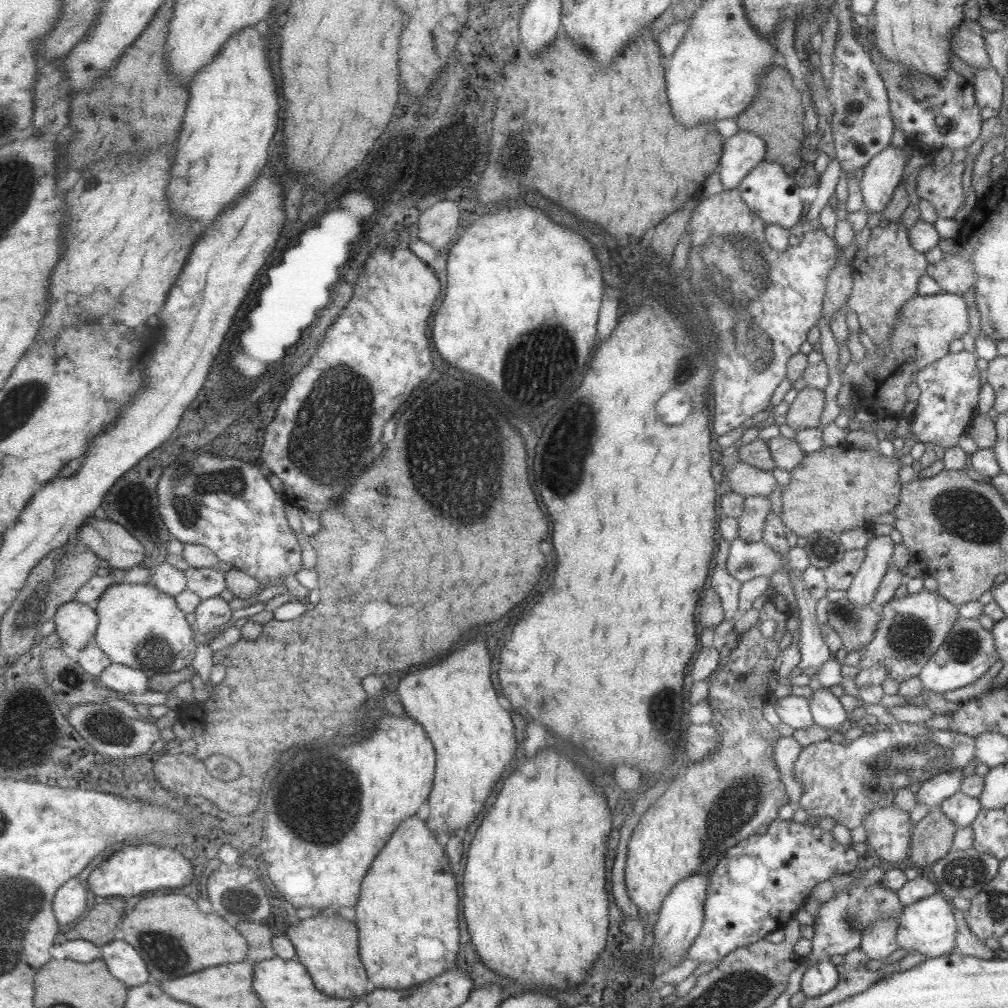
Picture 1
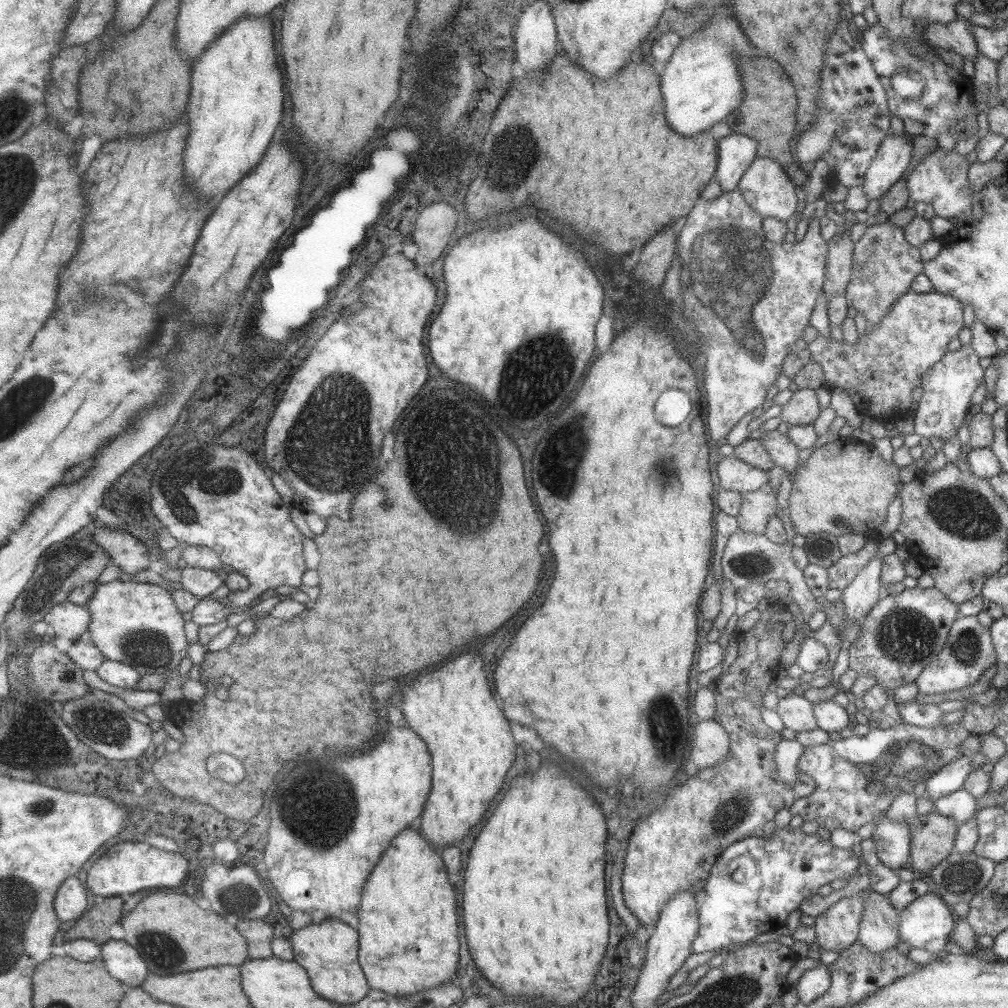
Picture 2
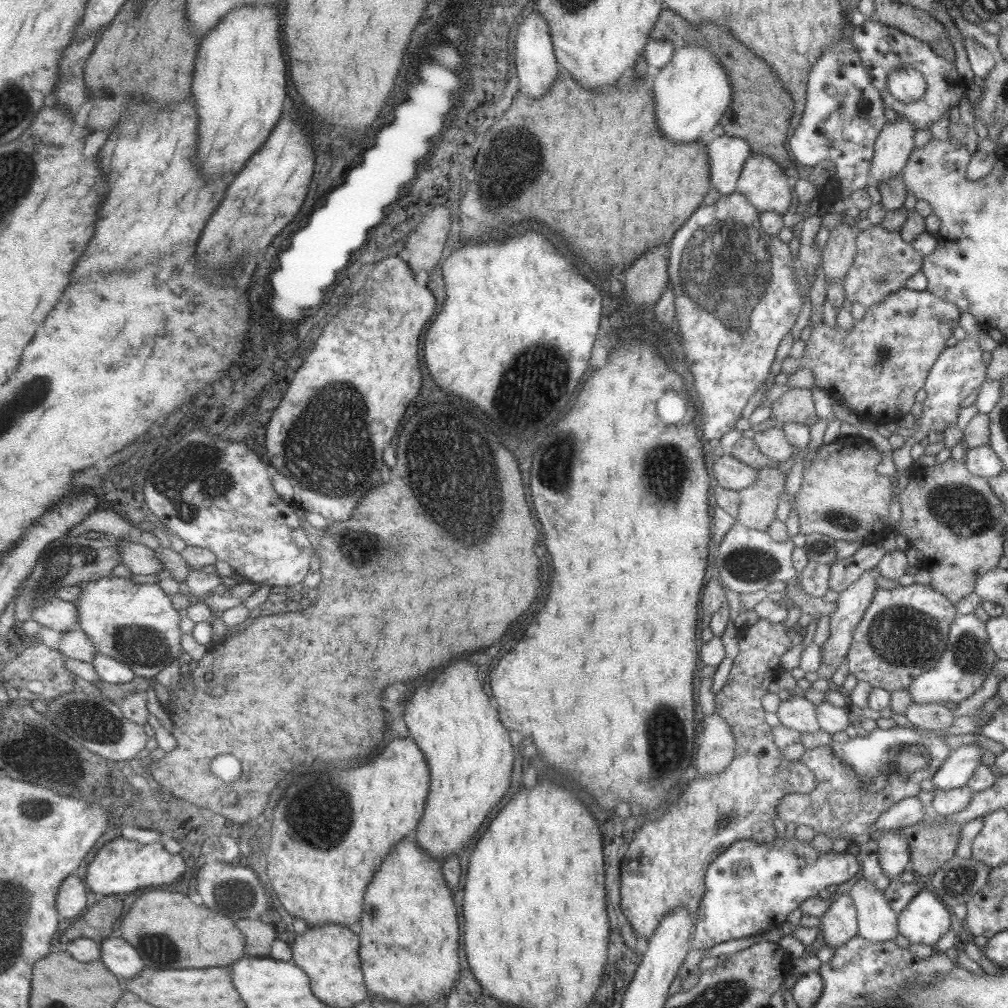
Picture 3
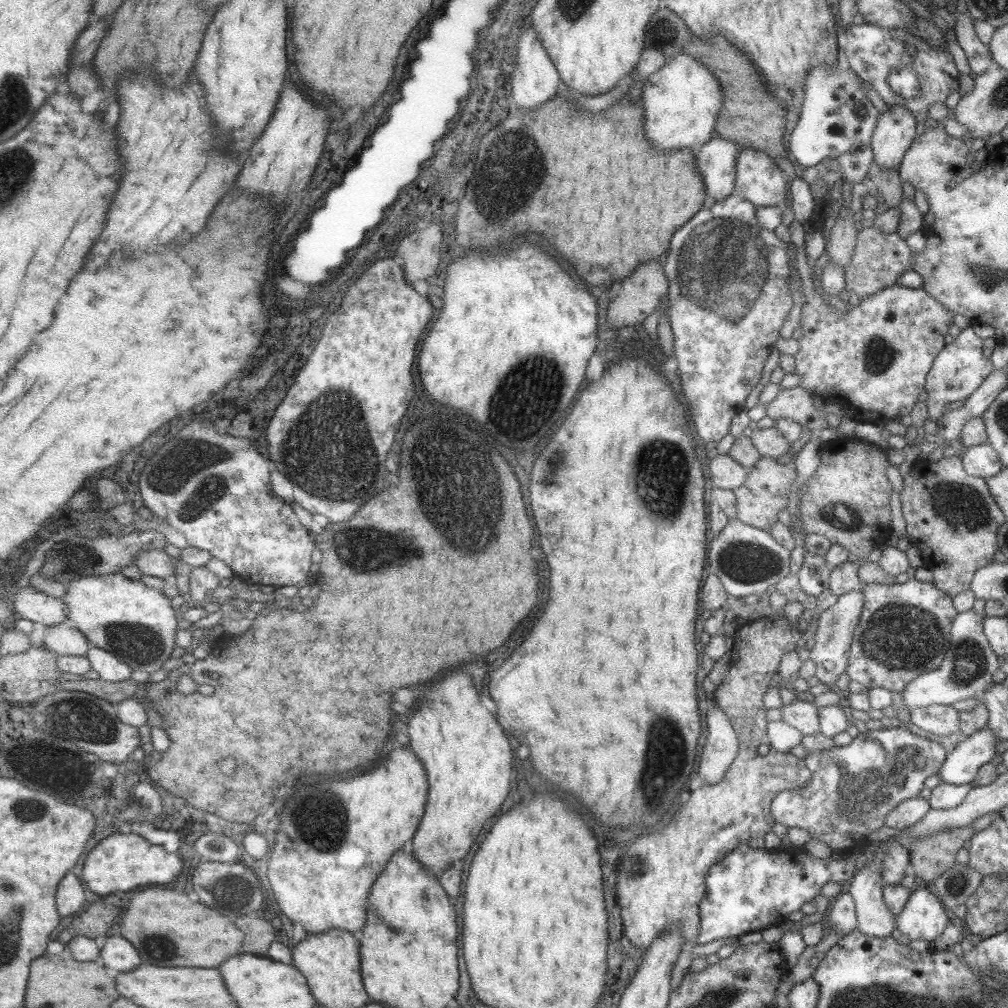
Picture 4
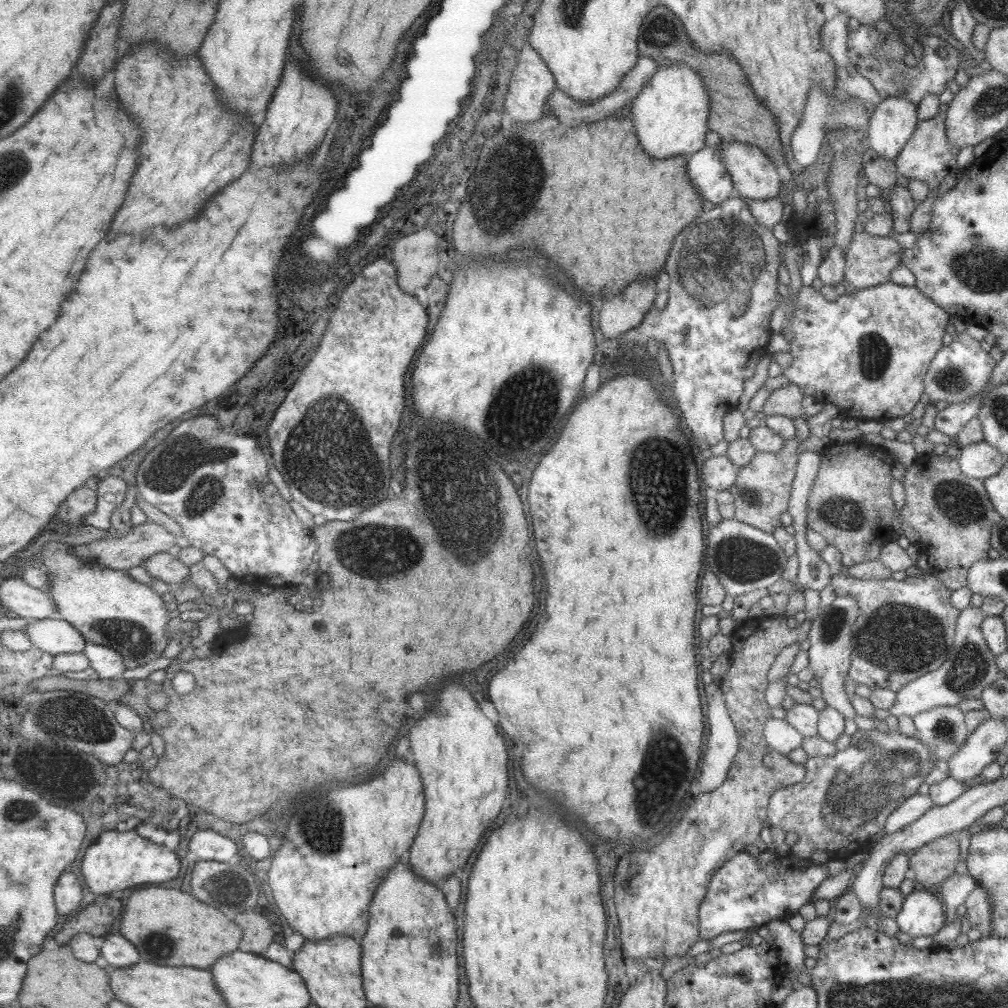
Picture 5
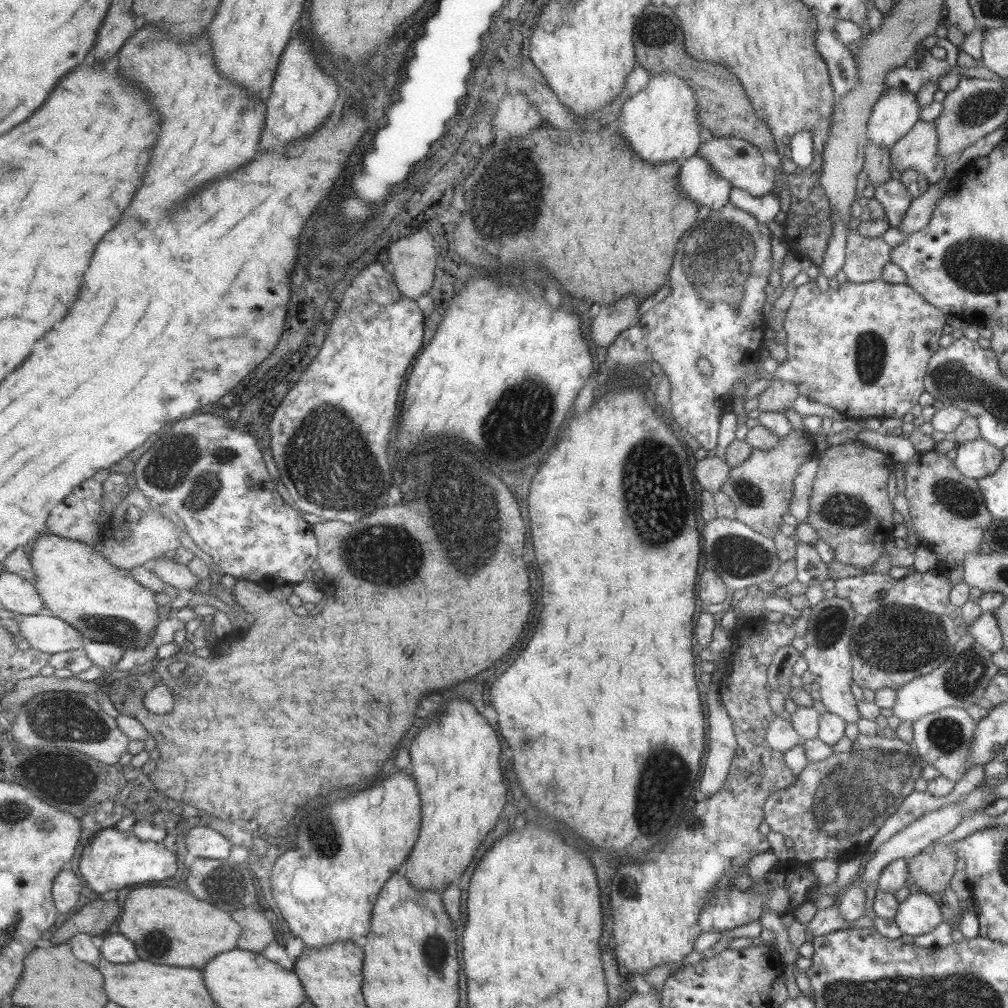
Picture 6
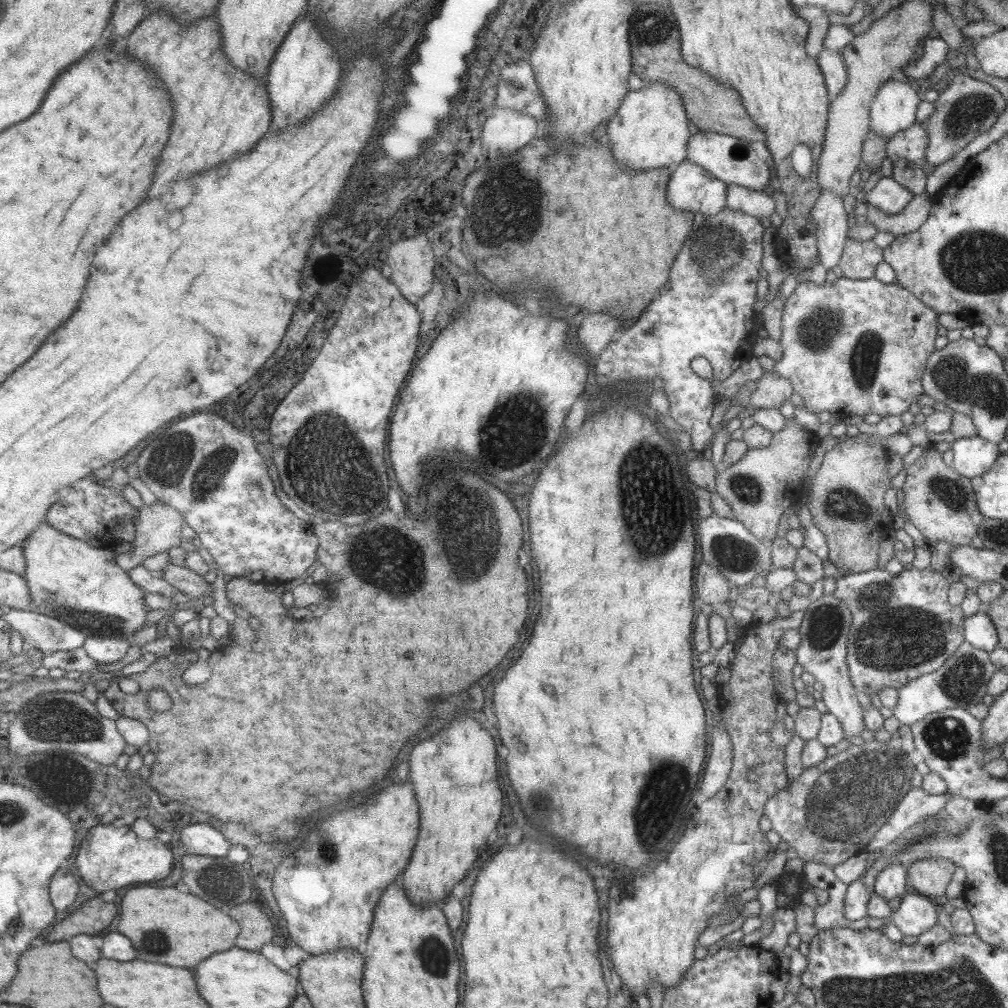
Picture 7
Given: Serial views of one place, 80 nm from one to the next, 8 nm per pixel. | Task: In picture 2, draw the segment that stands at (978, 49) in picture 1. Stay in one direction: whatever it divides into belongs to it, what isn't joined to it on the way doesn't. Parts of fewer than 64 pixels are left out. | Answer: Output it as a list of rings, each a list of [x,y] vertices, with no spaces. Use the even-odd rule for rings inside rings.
[[[957,16],[955,21],[945,25],[929,22],[927,28],[920,29],[920,36],[936,48],[953,50],[965,60],[972,62],[979,50],[975,40],[973,40],[973,35],[970,33],[971,26],[973,24],[969,20]]]

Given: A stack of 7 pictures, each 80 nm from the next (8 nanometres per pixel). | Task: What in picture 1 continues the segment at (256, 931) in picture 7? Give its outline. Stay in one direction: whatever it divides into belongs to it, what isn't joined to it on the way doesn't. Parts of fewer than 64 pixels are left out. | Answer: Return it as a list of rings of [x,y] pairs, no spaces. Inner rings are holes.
[[[245,921],[235,927],[245,936],[250,945],[248,960],[256,962],[277,957],[273,946],[273,930],[264,922]]]

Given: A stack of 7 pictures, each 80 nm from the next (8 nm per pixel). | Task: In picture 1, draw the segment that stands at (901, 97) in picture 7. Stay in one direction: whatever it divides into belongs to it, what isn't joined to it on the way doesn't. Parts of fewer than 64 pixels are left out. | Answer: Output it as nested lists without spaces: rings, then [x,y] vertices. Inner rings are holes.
[[[890,142],[877,154],[874,154],[864,166],[858,183],[864,202],[864,211],[880,212],[892,197],[892,192],[902,179],[906,158],[901,149]]]

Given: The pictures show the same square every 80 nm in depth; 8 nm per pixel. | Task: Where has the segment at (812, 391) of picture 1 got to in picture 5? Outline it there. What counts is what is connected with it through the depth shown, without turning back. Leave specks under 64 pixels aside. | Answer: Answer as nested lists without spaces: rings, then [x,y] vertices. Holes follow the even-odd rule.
[[[787,383],[772,390],[761,407],[760,413],[764,415],[783,415],[795,420],[797,417],[807,422],[809,417],[803,415],[801,410],[801,399],[804,394],[794,384]]]

